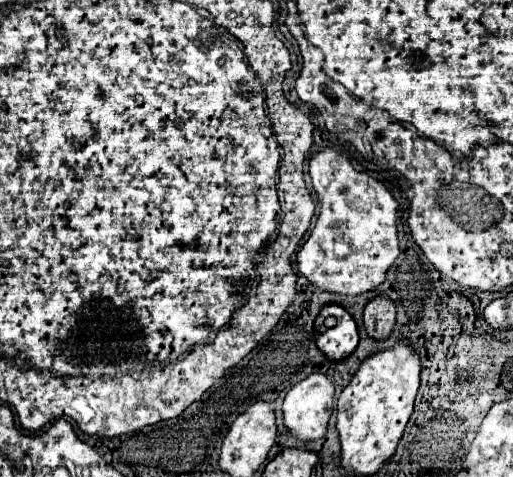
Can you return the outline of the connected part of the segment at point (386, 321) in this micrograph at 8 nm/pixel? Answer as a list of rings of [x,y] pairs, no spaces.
[[[373,298],[365,306],[365,330],[369,338],[385,340],[395,328],[395,304],[387,298]]]

